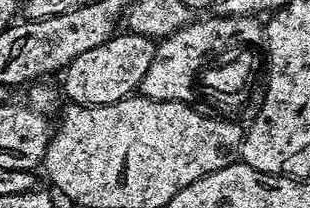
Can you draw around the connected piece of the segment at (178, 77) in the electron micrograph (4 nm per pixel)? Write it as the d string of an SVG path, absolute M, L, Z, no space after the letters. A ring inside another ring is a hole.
M259 17L201 18L204 18L201 22L190 21L187 26L176 30L157 45L154 60L150 60L150 69L146 76L142 76L139 93L143 97L159 102L180 102L192 94L192 70L200 66L200 58L204 58L208 50L216 50L216 46L221 44L260 46L265 41L264 26Z

